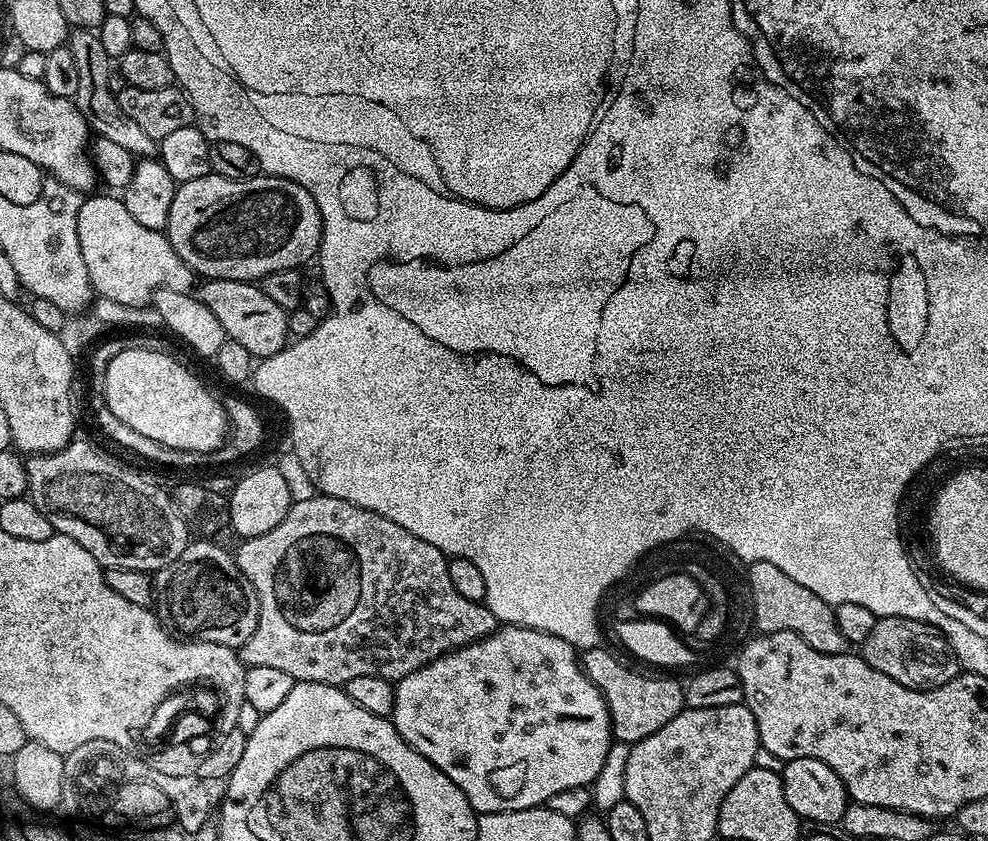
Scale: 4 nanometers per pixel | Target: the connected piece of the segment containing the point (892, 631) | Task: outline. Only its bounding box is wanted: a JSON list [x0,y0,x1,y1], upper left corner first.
[862,616,961,688]

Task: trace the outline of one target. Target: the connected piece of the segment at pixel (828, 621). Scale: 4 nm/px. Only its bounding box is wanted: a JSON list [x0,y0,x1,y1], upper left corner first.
[748,562,850,655]

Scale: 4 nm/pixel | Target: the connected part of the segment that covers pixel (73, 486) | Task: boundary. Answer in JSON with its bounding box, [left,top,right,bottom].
[26,438,190,574]

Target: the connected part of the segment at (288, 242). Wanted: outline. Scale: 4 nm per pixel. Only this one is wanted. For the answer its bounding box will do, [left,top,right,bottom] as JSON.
[166,171,324,282]

